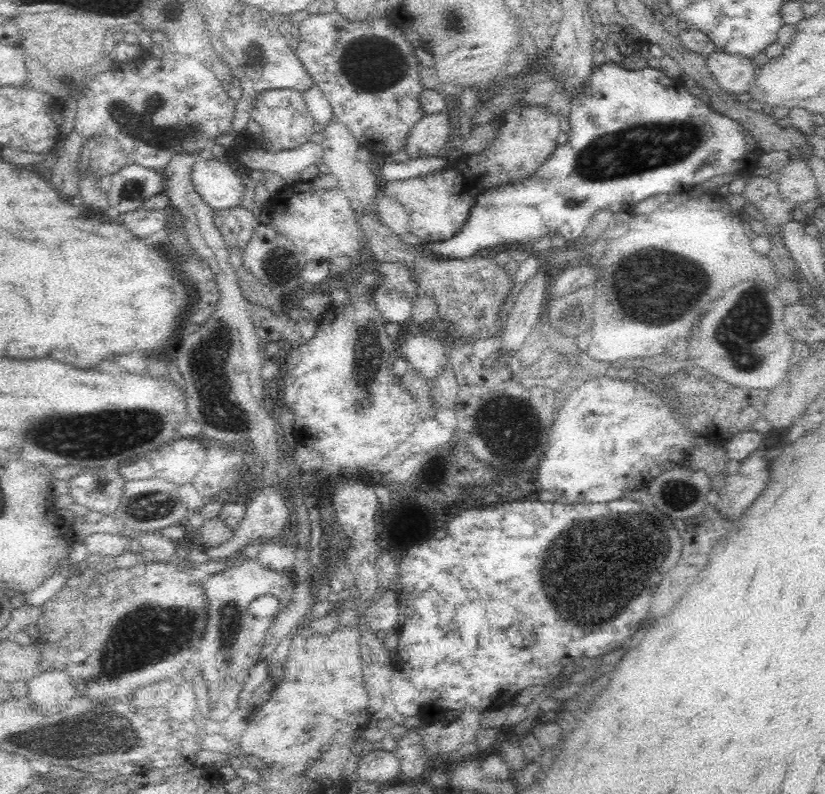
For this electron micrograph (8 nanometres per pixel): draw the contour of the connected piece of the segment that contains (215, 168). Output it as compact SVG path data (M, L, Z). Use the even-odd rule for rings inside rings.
M208 155L200 156L197 159L191 174L194 190L202 197L202 201L214 211L234 209L240 206L245 189L241 178L226 160L211 159Z

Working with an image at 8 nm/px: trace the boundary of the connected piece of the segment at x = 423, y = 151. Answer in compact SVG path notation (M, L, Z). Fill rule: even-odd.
M442 111L424 115L408 133L404 151L410 159L438 156L452 139L452 114Z

